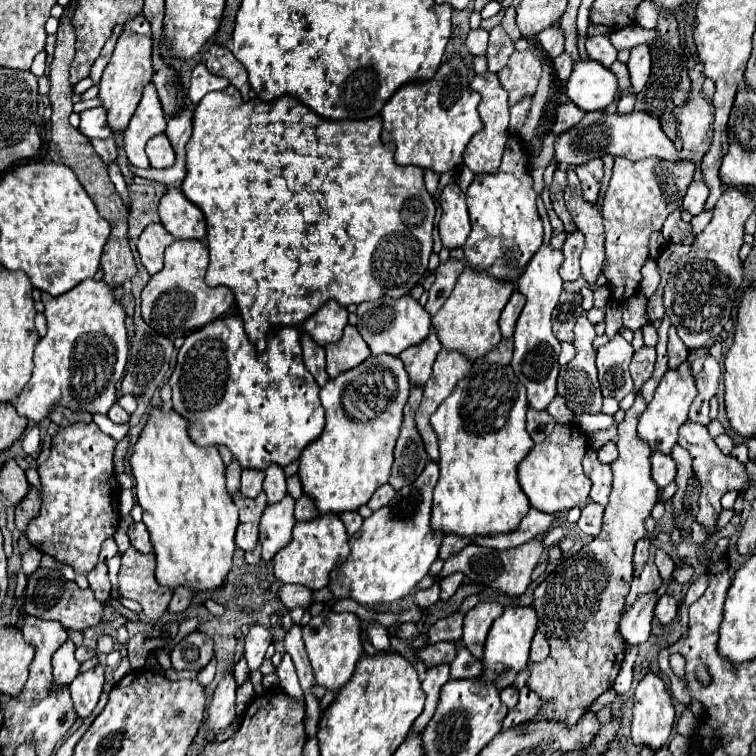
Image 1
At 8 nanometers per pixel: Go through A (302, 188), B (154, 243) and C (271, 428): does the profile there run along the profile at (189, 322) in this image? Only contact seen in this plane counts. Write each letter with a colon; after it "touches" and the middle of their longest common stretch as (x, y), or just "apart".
A: touches (206, 272)
B: touches (163, 259)
C: touches (204, 325)

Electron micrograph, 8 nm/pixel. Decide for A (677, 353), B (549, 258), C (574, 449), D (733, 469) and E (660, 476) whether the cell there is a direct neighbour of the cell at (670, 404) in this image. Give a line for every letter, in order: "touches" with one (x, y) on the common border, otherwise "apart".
A: touches (678, 366)
B: apart
C: apart
D: touches (678, 430)
E: touches (661, 453)

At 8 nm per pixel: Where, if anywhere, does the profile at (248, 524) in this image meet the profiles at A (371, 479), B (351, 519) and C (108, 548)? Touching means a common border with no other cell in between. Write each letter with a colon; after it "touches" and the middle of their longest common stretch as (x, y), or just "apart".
A: apart
B: apart
C: apart

